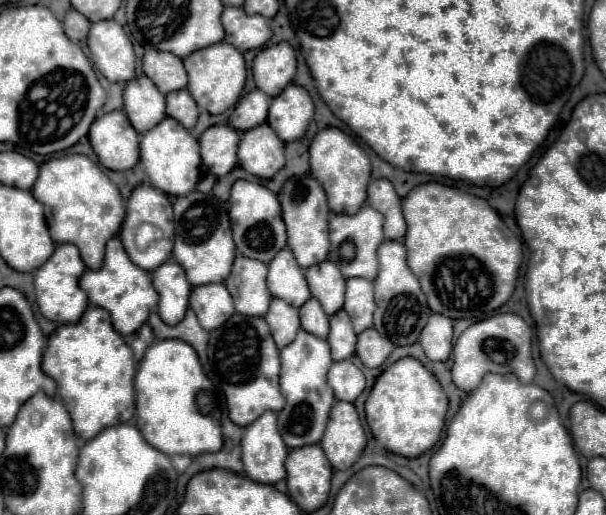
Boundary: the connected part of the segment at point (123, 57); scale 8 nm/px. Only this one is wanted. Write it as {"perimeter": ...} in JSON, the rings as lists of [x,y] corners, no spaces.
{"perimeter":[[[115,20],[91,24],[87,46],[97,70],[111,82],[127,82],[135,76],[133,46]]]}

